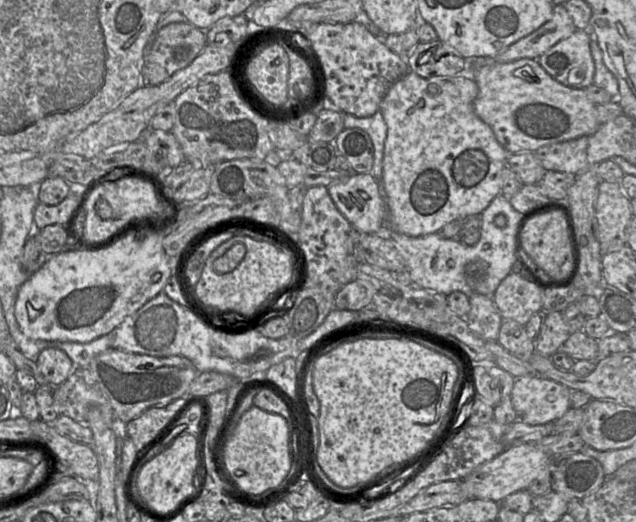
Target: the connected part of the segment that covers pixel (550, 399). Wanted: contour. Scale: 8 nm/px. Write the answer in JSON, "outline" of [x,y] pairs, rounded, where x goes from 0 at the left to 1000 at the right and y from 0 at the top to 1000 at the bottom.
{"outline":[[[847,720],[811,724],[802,753],[813,805],[852,814],[882,801],[896,784],[898,747],[882,734]]]}

